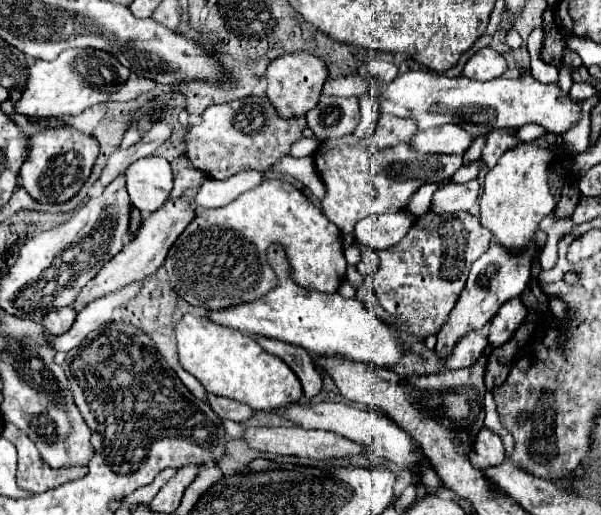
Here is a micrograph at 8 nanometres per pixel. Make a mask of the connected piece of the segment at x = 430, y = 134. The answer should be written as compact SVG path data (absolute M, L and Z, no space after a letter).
M456 125L434 127L426 131L418 131L412 137L412 147L420 153L448 153L448 155L464 155L472 145L472 135Z

